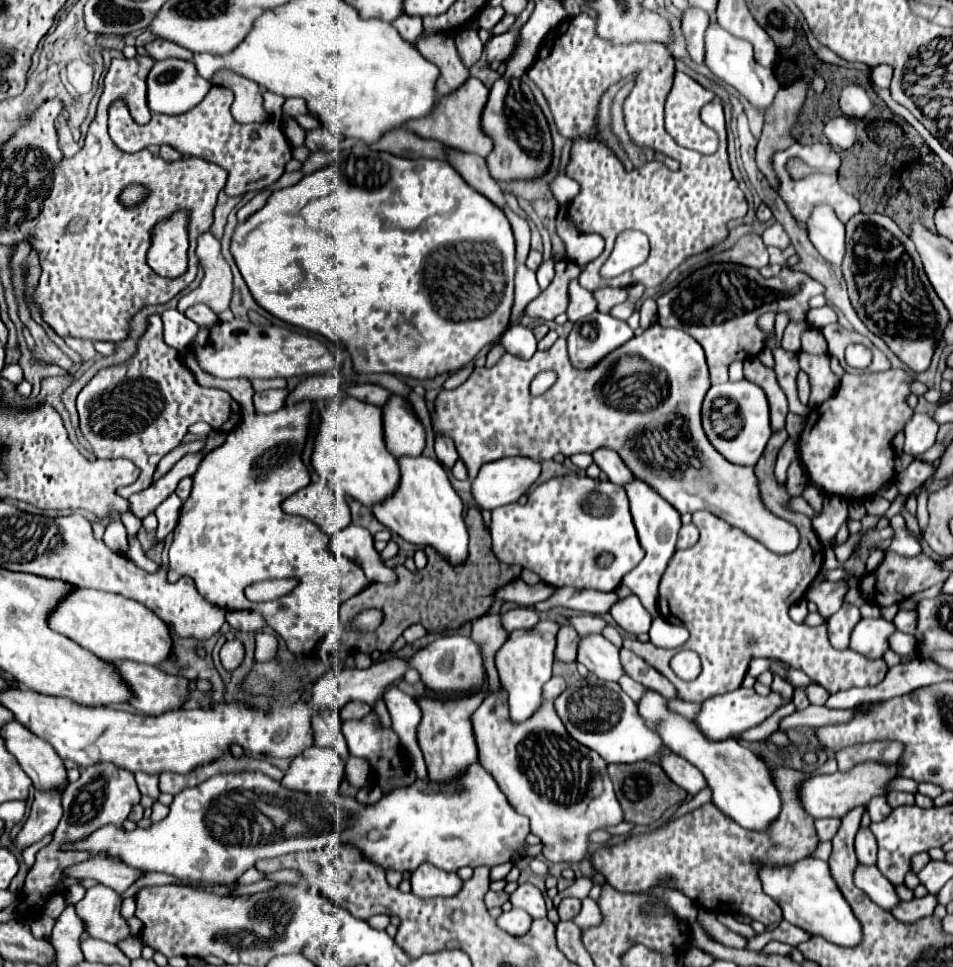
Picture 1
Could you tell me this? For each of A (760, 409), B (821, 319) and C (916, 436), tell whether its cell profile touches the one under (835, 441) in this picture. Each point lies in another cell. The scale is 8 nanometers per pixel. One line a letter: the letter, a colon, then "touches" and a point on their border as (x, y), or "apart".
A: apart
B: apart
C: touches (908, 422)

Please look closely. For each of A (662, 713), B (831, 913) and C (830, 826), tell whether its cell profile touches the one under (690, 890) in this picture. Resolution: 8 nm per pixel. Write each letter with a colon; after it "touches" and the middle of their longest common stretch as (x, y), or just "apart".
A: touches (750, 828)
B: touches (761, 885)
C: touches (816, 831)

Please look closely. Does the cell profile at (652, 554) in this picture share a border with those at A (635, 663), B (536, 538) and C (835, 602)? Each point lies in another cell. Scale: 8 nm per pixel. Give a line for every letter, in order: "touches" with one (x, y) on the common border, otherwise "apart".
A: apart
B: touches (636, 533)
C: apart

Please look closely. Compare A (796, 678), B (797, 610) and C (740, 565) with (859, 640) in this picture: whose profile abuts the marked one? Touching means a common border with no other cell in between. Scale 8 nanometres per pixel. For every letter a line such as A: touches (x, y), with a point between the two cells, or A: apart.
A: apart
B: apart
C: touches (863, 655)

